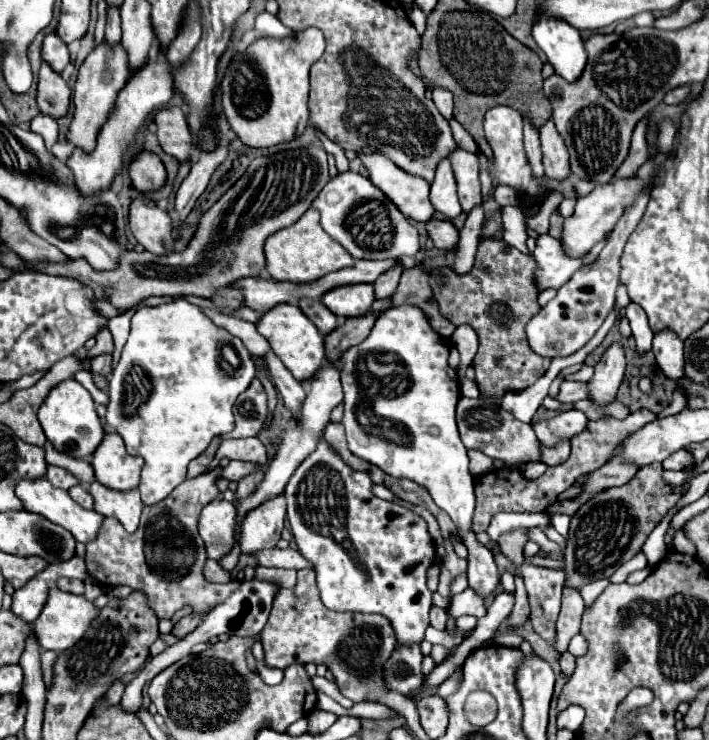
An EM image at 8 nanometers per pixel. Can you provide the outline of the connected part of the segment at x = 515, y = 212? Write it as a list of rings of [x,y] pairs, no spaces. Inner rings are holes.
[[[507,205],[501,209],[503,219],[503,241],[519,249],[521,253],[529,253],[525,247],[527,241],[527,227],[525,227],[525,215],[517,205]]]

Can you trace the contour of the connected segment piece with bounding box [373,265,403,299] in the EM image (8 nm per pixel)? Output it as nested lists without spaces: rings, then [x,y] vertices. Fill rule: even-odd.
[[[393,265],[391,269],[387,269],[375,283],[375,293],[377,293],[377,299],[383,299],[383,297],[389,297],[397,285],[399,285],[399,277],[401,277],[401,271],[403,271],[403,265]]]

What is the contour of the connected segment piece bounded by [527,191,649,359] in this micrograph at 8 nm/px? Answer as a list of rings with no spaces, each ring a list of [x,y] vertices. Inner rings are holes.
[[[649,191],[641,193],[637,201],[623,213],[623,217],[617,221],[615,229],[609,233],[609,241],[599,253],[599,257],[581,267],[551,299],[541,313],[537,313],[529,323],[527,323],[527,339],[533,351],[537,351],[543,357],[561,357],[561,355],[571,355],[577,349],[581,349],[601,327],[605,317],[611,313],[615,305],[615,293],[619,287],[619,257],[623,251],[623,245],[631,231],[637,227],[639,219],[643,217],[643,211],[649,201]]]

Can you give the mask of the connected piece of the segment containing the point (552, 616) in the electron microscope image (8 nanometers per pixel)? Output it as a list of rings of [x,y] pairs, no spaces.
[[[523,563],[519,573],[523,575],[527,587],[533,629],[539,637],[543,637],[549,645],[555,647],[555,623],[561,607],[561,589],[565,585],[565,573],[561,569],[535,567],[531,563]]]

